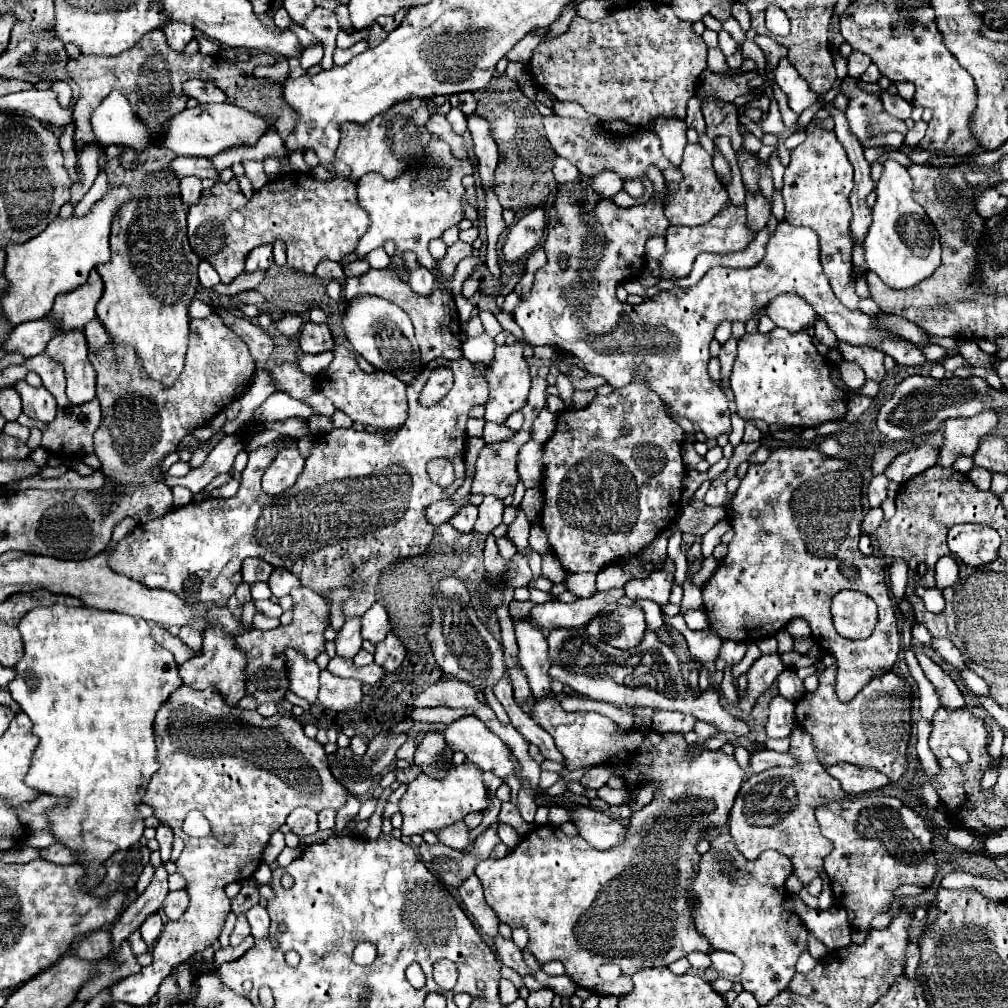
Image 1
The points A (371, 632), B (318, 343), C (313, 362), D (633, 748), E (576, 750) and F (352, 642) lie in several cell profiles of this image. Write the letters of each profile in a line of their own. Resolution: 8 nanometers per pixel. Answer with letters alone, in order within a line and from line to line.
A
B
C
D E
F

